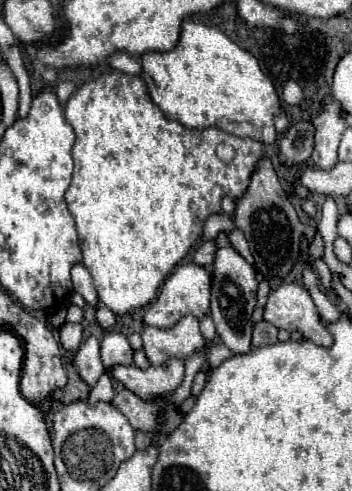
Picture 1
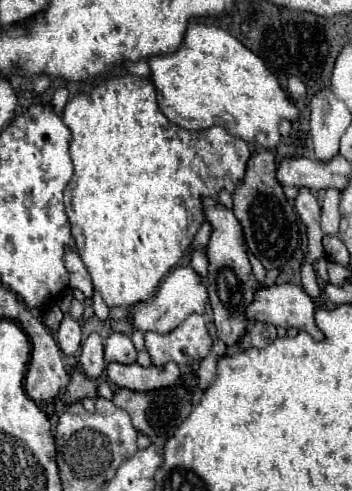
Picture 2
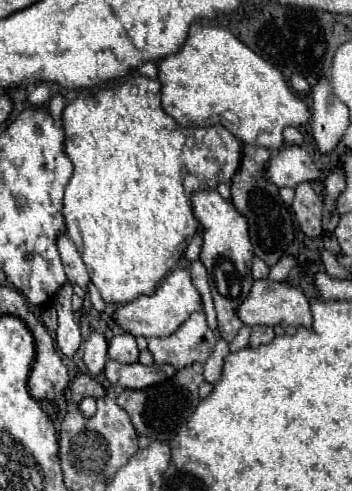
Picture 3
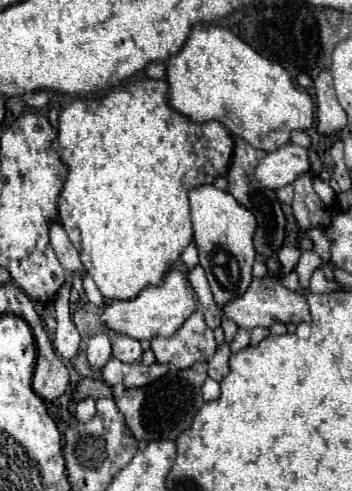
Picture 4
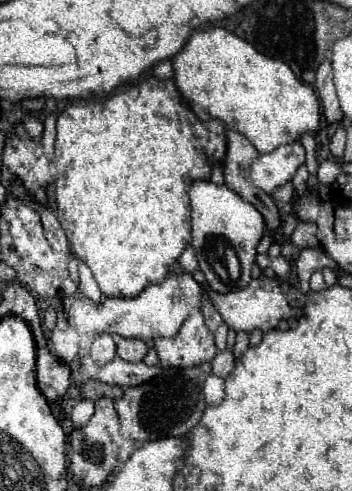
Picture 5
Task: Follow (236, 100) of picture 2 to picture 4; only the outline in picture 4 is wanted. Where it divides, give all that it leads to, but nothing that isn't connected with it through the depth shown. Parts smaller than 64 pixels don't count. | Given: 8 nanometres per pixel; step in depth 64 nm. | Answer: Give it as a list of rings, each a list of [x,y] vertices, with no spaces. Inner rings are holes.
[[[195,25],[184,44],[184,48],[168,58],[166,62],[168,80],[168,106],[196,124],[206,124],[210,120],[222,122],[236,138],[250,142],[254,148],[274,152],[290,140],[292,130],[310,128],[314,122],[314,104],[308,92],[300,90],[290,74],[276,62],[262,58],[246,42],[234,36],[230,30],[221,26]]]

